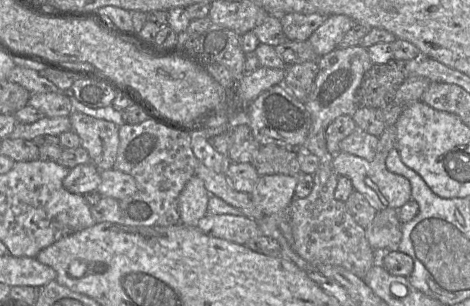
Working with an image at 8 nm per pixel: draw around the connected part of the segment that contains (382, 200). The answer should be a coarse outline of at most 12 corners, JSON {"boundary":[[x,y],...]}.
{"boundary":[[395,125],[378,138],[371,161],[334,155],[339,176],[351,180],[377,211],[399,210],[411,200],[407,178],[389,171]]}

